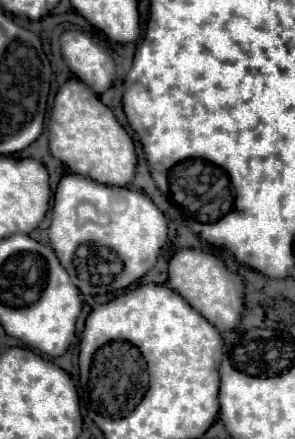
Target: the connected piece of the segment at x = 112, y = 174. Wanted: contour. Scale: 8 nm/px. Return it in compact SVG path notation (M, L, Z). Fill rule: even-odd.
M70 78L58 90L48 124L48 142L54 158L62 160L72 172L88 176L100 184L128 186L136 170L132 138L118 124L114 112L104 106L84 82Z

